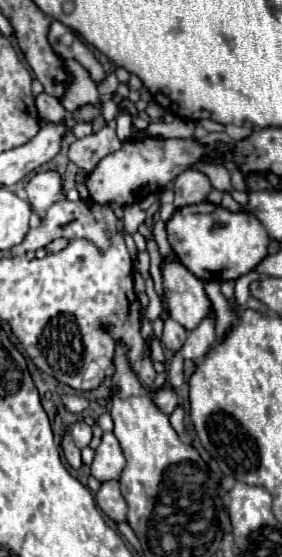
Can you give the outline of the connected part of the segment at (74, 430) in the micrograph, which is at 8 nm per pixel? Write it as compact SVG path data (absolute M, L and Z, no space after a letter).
M77 421L77 423L73 423L73 427L71 427L71 437L73 437L75 445L77 445L79 449L83 449L83 447L87 447L89 441L91 441L91 427L89 427L85 421Z

